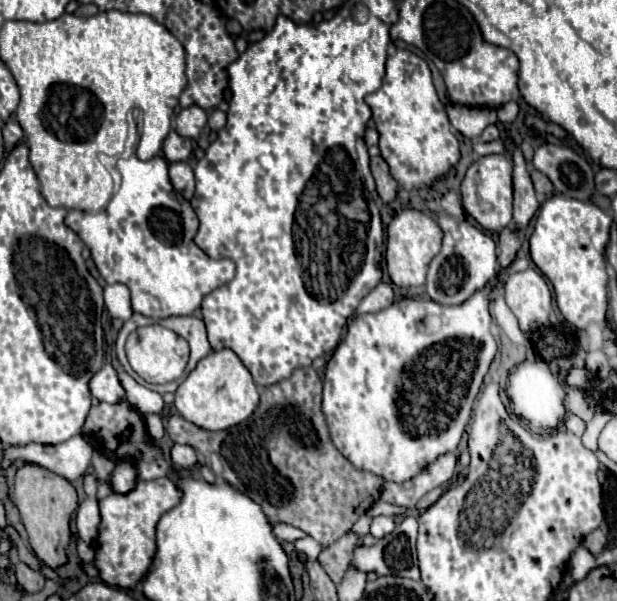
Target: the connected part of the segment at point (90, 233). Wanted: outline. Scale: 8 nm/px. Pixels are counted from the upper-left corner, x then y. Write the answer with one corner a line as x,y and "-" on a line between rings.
136,156
128,160
118,160
118,170
122,174
120,190
112,196
110,204
100,212
82,212
70,210
66,224
82,238
90,248
92,260
100,276
108,284
124,284
132,296
132,310
148,318
170,318
170,316
190,316
200,308
206,294
224,286
234,278
236,264
230,258
210,258
194,242
198,230
198,218
192,210
192,204
172,188
168,178
168,162
162,156
152,160
140,160

